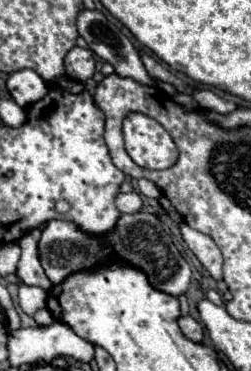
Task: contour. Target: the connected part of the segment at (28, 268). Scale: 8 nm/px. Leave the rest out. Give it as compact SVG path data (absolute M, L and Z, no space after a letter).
M47 223L39 225L37 229L31 229L25 237L21 237L19 247L21 247L21 259L17 265L17 277L25 283L25 285L37 285L37 287L45 287L45 291L49 291L51 281L47 279L41 261L39 261L39 251L37 251L37 241L41 239L41 233L45 229Z

